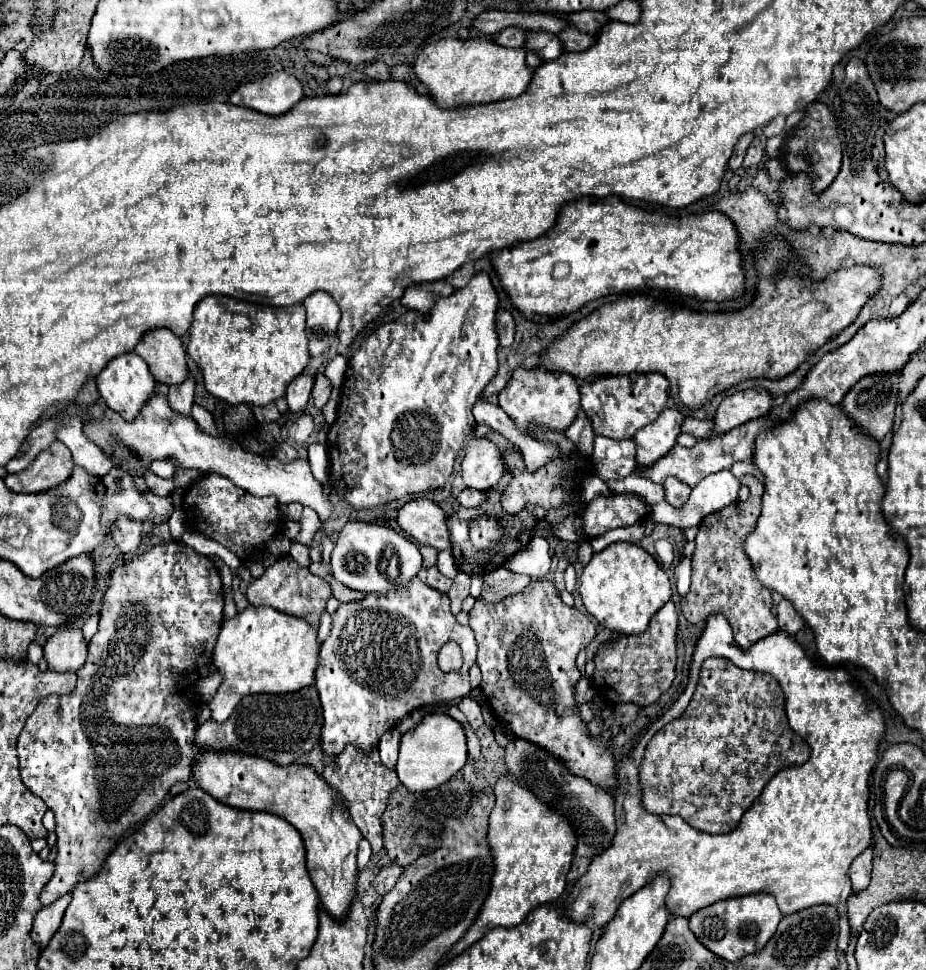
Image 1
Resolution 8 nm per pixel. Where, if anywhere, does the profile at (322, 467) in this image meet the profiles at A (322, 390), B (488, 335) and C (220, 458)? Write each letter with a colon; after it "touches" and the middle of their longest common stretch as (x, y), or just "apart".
A: apart
B: touches (329, 462)
C: touches (313, 474)

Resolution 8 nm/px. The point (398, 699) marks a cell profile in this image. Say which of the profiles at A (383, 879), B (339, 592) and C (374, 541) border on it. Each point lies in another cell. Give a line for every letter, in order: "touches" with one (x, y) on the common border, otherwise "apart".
A: apart
B: touches (354, 600)
C: touches (391, 588)

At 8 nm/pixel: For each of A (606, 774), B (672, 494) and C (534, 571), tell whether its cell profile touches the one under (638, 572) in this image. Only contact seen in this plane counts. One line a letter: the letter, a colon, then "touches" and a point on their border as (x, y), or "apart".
A: touches (591, 617)
B: apart
C: apart

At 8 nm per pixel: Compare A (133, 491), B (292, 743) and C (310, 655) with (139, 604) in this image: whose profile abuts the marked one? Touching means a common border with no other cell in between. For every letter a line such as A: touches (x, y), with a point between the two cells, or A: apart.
A: apart
B: touches (193, 741)
C: touches (215, 642)

